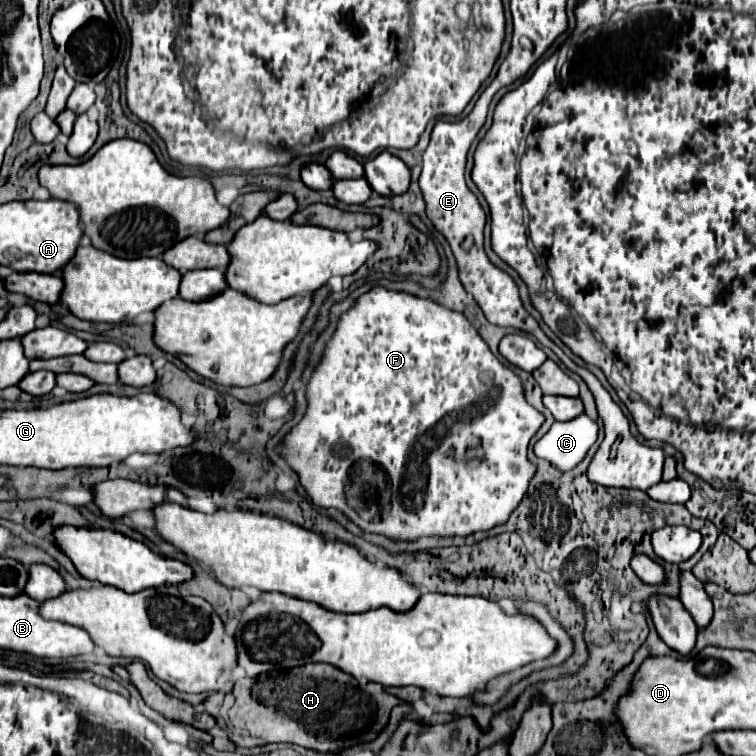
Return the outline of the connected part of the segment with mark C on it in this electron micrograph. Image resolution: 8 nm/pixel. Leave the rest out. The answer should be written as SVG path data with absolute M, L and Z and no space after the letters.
M586 414L568 422L554 422L552 428L536 442L538 458L548 460L560 472L574 470L598 440L598 424Z

